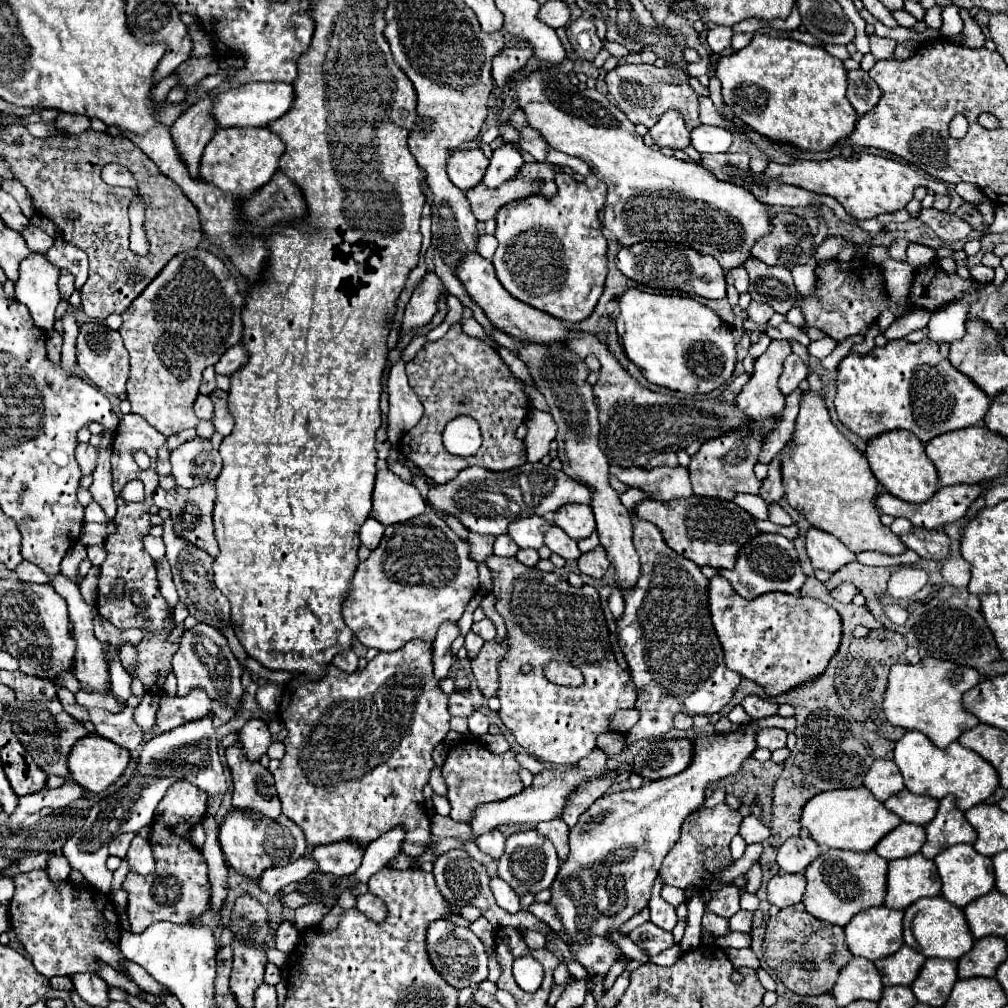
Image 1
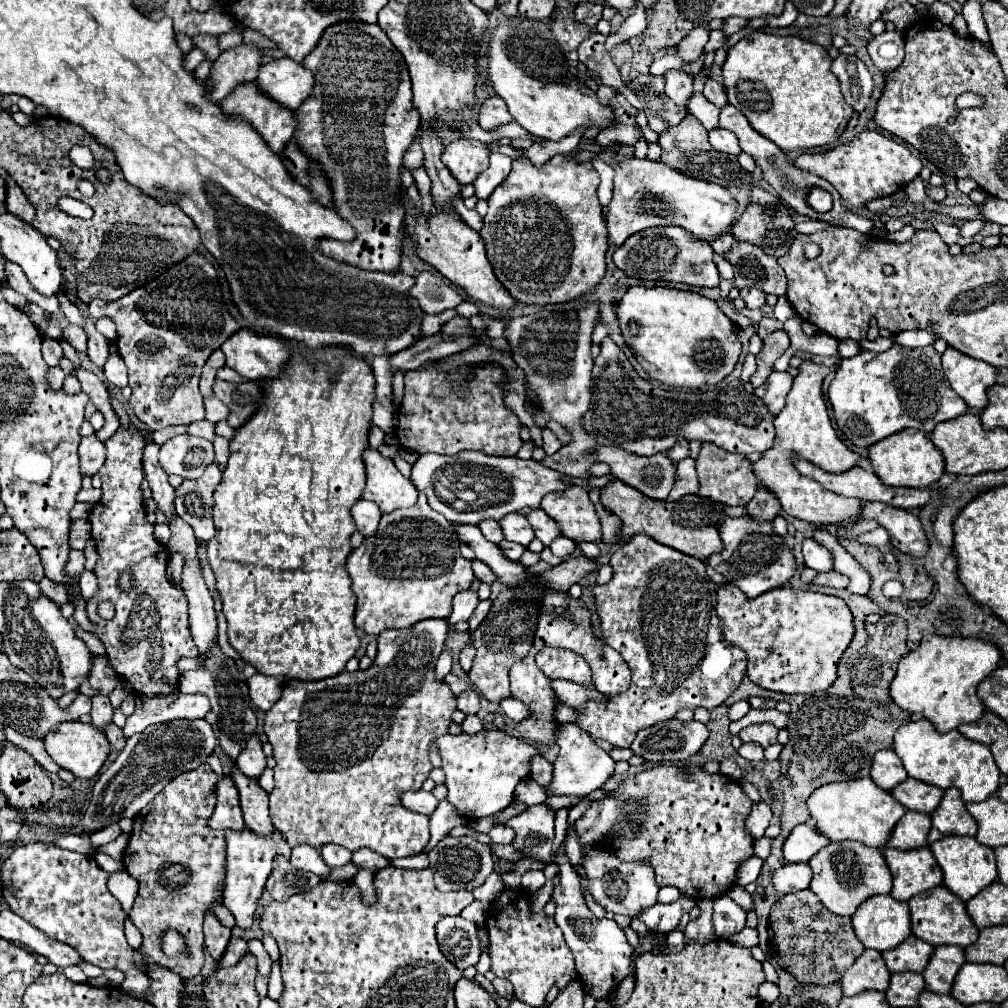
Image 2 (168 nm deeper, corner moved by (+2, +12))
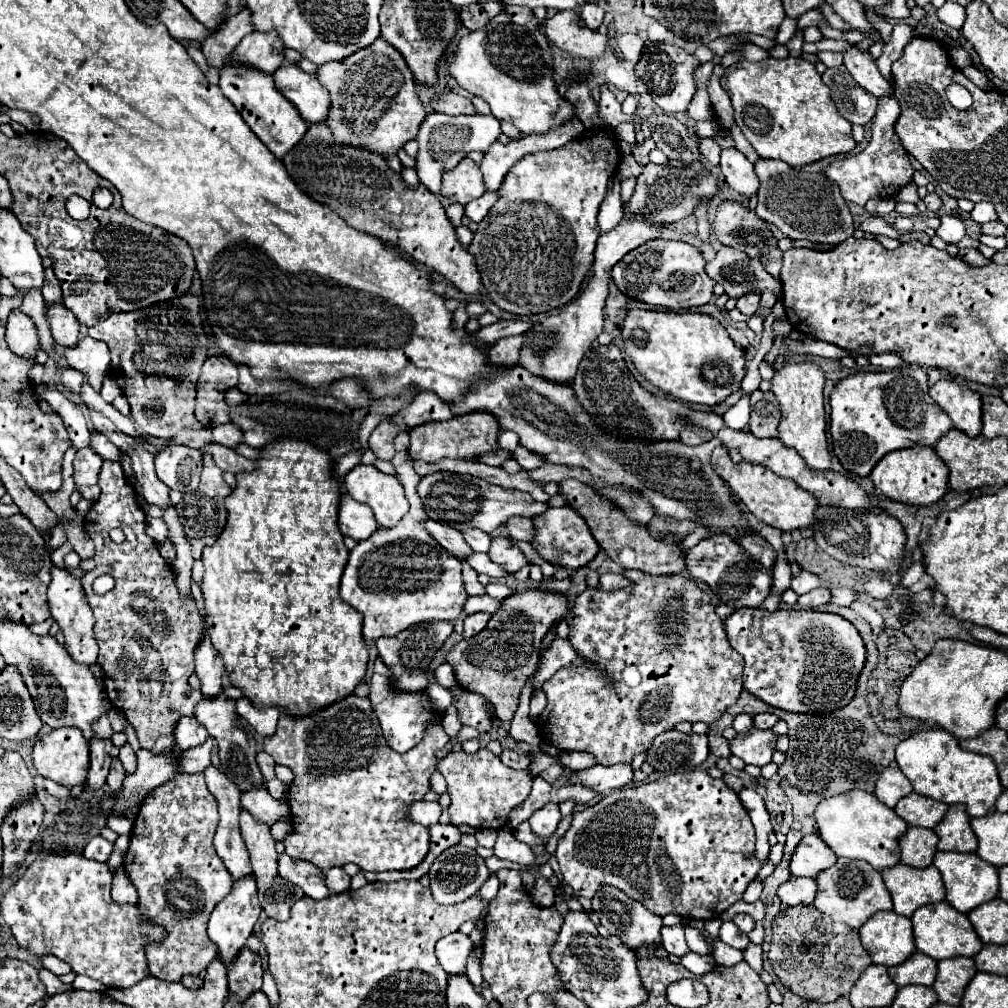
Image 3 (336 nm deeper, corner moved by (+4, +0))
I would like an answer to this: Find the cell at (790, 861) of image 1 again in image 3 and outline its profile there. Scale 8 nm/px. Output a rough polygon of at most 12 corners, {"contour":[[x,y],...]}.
{"contour":[[817,834],[791,858],[791,876],[815,878],[837,862]]}

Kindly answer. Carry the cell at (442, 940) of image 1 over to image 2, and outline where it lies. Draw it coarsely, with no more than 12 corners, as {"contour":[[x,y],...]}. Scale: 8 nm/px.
{"contour":[[461,916],[437,922],[443,956],[459,970],[479,962],[477,926]]}

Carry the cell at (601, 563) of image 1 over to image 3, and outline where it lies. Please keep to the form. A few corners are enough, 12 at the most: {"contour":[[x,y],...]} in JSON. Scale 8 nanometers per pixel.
{"contour":[[563,594],[503,600],[445,656],[457,684],[511,722]]}

